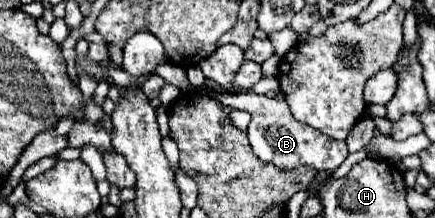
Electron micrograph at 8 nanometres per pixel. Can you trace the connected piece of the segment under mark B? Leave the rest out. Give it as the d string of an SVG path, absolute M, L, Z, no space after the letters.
M252 90L244 94L234 94L234 96L230 94L216 96L216 100L220 100L224 106L250 112L252 120L248 126L248 138L250 138L250 146L254 154L260 160L278 166L280 170L292 170L298 166L314 166L318 172L334 172L348 156L348 146L344 140L326 138L326 134L318 134L318 130L304 126L290 114L290 108L286 106L284 100L258 96Z

